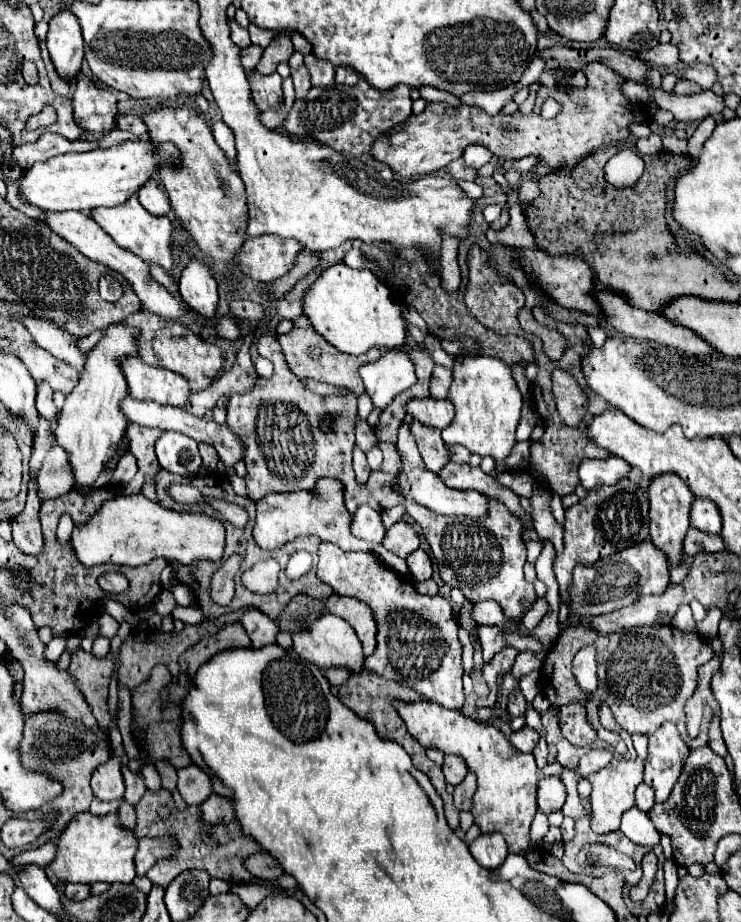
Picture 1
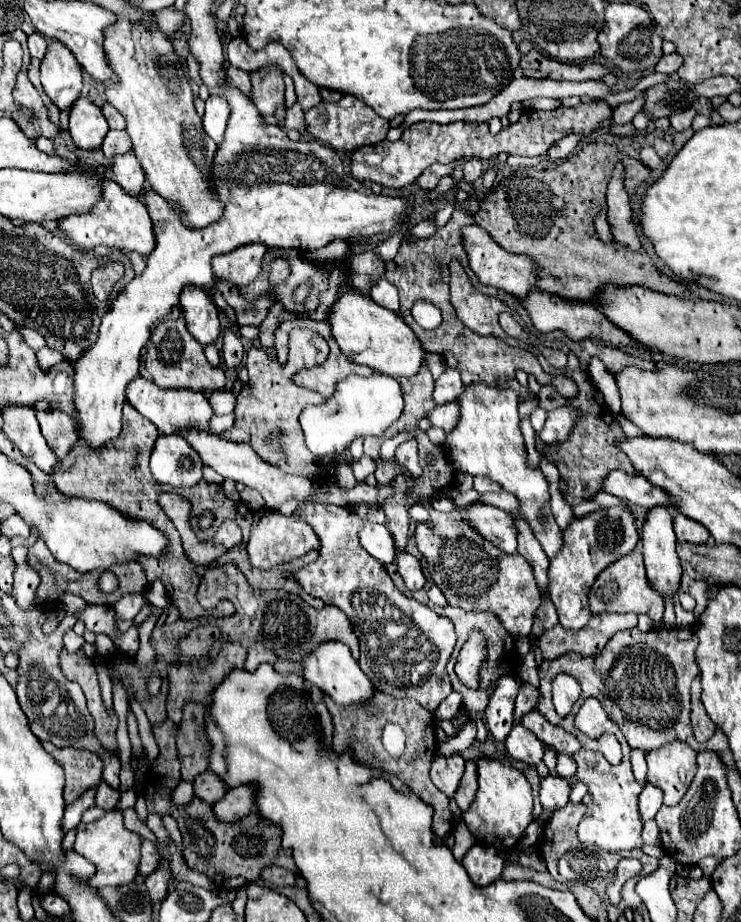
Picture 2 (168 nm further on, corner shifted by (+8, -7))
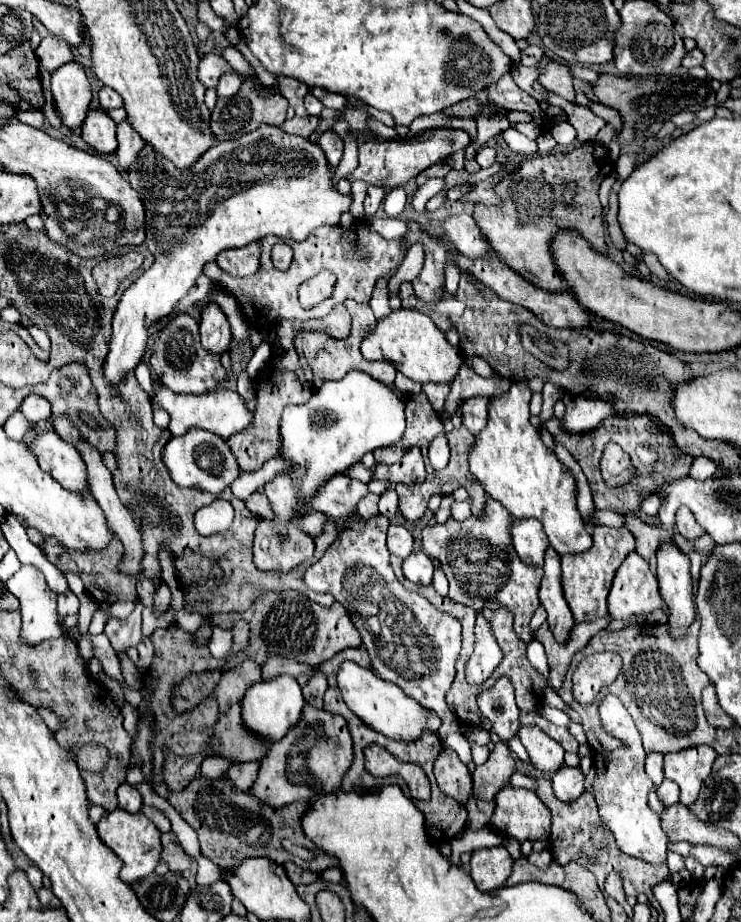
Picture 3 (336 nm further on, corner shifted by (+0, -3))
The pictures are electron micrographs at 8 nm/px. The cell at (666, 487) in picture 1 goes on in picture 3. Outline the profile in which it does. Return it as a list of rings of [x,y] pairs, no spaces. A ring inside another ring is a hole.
[[[663,543],[657,551],[657,579],[661,597],[669,609],[669,633],[671,637],[683,637],[695,621],[697,609],[693,603],[689,557],[673,543]]]

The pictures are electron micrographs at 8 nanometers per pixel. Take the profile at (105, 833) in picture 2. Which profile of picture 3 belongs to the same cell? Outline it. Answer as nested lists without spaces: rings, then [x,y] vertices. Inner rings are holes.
[[[123,809],[109,811],[97,823],[97,833],[107,843],[107,847],[113,849],[119,859],[123,859],[121,879],[125,883],[135,883],[151,875],[161,861],[161,833],[143,813],[127,813]]]

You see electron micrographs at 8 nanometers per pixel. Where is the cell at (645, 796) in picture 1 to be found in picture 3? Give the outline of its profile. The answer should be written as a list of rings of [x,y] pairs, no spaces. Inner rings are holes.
[[[665,779],[665,781],[657,787],[657,795],[659,795],[659,799],[661,799],[661,803],[663,803],[665,807],[675,805],[675,803],[679,803],[679,785],[675,785],[673,781]]]

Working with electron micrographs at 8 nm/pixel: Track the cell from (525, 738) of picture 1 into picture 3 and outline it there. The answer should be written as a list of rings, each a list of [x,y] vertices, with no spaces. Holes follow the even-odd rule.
[[[525,725],[519,729],[517,735],[529,753],[533,767],[537,767],[543,773],[555,773],[559,767],[563,767],[565,751],[547,733],[539,731],[533,725],[531,727]]]

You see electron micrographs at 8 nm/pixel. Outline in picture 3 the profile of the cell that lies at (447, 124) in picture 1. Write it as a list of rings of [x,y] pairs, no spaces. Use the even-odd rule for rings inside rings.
[[[427,129],[415,137],[409,139],[379,139],[379,141],[365,141],[359,145],[359,165],[357,169],[349,175],[349,181],[365,181],[369,185],[379,185],[385,189],[401,187],[409,179],[417,177],[423,169],[431,167],[437,161],[447,159],[455,151],[463,149],[469,145],[469,135],[461,129]]]

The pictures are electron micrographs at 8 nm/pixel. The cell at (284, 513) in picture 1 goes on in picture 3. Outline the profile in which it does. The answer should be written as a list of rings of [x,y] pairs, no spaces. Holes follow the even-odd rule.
[[[261,519],[255,531],[253,563],[261,571],[287,573],[313,557],[313,537],[303,533],[297,525],[289,525],[289,539],[281,545],[271,521]]]

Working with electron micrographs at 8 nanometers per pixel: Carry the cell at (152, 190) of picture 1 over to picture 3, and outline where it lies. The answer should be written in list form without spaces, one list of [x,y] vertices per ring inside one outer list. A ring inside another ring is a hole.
[[[127,117],[117,125],[117,141],[119,141],[119,147],[117,147],[119,163],[123,169],[129,169],[131,161],[135,161],[135,157],[139,155],[139,147],[143,147],[143,139],[131,127]]]

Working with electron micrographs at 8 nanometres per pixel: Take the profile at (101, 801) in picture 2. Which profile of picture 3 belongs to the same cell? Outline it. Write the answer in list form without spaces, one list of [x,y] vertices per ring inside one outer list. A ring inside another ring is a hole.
[[[123,783],[119,787],[119,793],[117,793],[117,799],[119,799],[119,807],[129,811],[129,813],[137,813],[141,809],[141,795],[137,791],[135,785],[129,785],[129,783]]]

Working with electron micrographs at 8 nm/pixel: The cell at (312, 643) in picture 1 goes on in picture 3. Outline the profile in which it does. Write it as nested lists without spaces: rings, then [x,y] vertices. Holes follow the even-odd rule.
[[[345,661],[337,673],[337,687],[343,693],[343,699],[347,707],[365,721],[371,729],[377,733],[391,737],[395,741],[417,741],[425,731],[437,733],[441,719],[435,711],[423,707],[421,703],[413,701],[409,695],[405,695],[397,685],[391,685],[377,677],[371,669],[363,669],[353,661]]]

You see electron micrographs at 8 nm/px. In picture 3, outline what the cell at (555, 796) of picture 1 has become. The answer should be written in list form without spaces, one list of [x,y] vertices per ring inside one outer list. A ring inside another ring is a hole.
[[[567,767],[559,769],[553,779],[553,791],[559,801],[575,801],[585,791],[585,775],[581,769]]]

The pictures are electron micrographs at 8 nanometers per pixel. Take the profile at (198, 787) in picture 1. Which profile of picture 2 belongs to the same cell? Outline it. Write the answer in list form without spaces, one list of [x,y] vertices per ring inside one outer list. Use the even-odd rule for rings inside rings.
[[[205,771],[205,773],[197,775],[195,781],[193,781],[193,793],[195,793],[195,797],[199,797],[201,801],[205,801],[209,805],[219,801],[225,791],[227,789],[225,789],[223,781],[215,773],[211,773],[211,771]]]

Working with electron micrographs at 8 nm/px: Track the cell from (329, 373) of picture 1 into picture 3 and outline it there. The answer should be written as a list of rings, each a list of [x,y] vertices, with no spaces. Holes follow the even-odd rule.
[[[353,299],[345,301],[351,317],[353,317],[353,329],[351,329],[351,335],[347,339],[333,339],[321,331],[299,331],[297,337],[295,337],[295,351],[299,353],[299,361],[303,365],[303,371],[305,371],[305,377],[307,381],[313,385],[313,387],[319,387],[323,381],[335,381],[335,379],[341,379],[343,375],[347,375],[349,371],[353,369],[359,369],[363,373],[369,373],[373,379],[385,383],[385,385],[393,385],[395,381],[395,365],[391,365],[389,361],[367,361],[361,351],[359,351],[359,345],[363,341],[363,337],[367,335],[367,331],[371,333],[371,329],[375,329],[375,317],[373,317],[373,311],[369,305],[359,305],[355,303]]]

